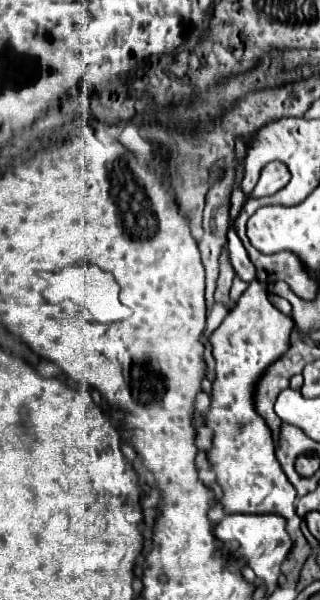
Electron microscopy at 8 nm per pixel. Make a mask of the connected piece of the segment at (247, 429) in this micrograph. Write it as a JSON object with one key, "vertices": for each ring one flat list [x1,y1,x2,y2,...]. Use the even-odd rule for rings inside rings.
{"vertices":[[252,282,248,290,240,296,238,304,228,312,224,322,210,334,210,346,214,356,214,382,210,388,210,408,202,414,202,424,208,426,214,432,212,450,206,452,208,464,216,474,216,482,222,488,222,510,226,514,278,514,282,518,292,518,296,514,296,490,288,482,284,470,280,468,280,462,274,454,274,440,272,432,262,418,258,418,254,410,254,382,262,372,278,360,290,346,290,332,292,332,294,320,280,310,276,310,266,292,264,282]]}

